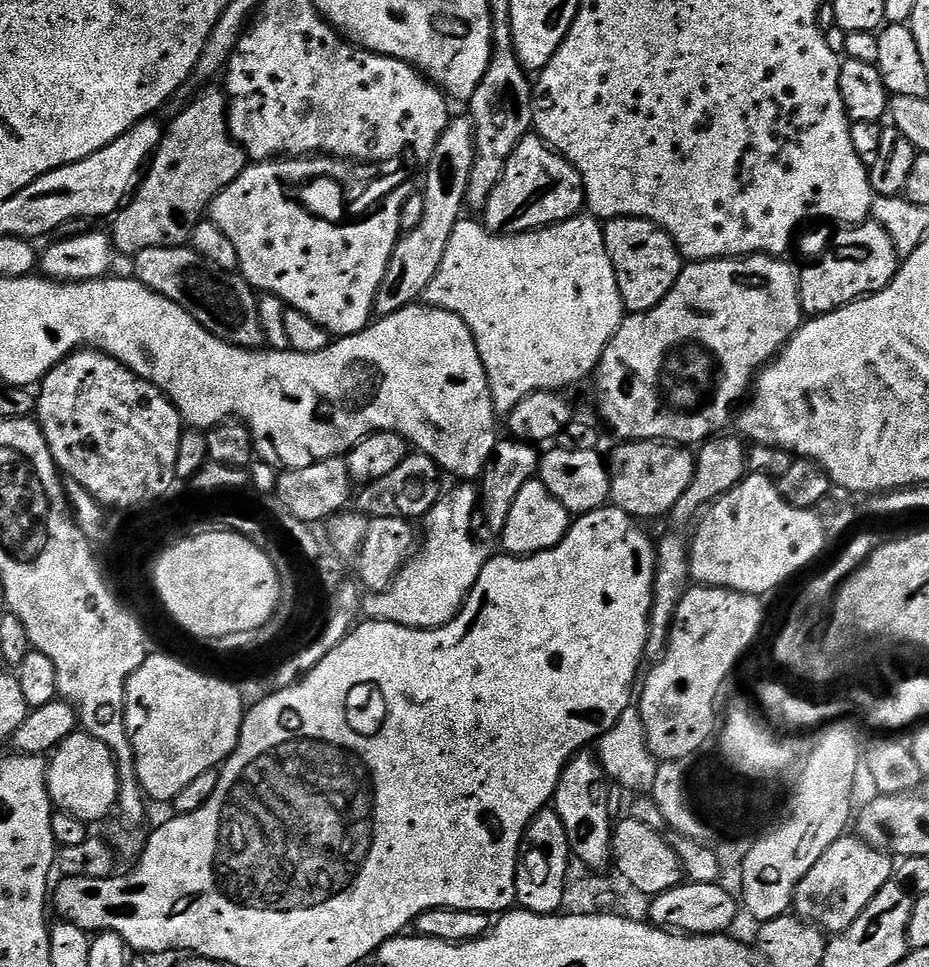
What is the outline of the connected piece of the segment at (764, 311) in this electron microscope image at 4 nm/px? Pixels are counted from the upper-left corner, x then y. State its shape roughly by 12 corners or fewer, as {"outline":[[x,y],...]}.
{"outline":[[698,260],[596,366],[620,442],[733,423],[800,329],[797,269]]}

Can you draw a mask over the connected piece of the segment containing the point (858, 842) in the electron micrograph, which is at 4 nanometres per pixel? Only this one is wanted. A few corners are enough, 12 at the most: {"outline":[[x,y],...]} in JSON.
{"outline":[[858,835],[834,841],[791,907],[844,932],[893,879],[891,855]]}

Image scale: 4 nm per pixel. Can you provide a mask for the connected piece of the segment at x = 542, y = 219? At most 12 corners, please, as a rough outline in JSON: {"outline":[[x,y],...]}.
{"outline":[[542,137],[514,146],[482,223],[513,236],[585,208],[582,174]]}

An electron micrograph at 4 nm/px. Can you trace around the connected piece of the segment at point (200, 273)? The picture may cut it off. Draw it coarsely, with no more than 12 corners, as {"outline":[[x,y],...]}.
{"outline":[[191,246],[136,253],[135,279],[210,334],[265,347],[258,296]]}

